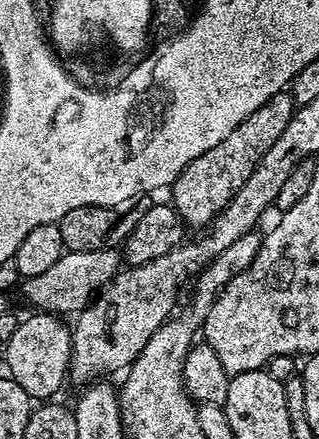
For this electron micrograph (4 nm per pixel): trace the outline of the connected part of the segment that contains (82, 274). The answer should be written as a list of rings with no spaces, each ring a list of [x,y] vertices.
[[[98,250],[95,252],[70,252],[66,251],[55,262],[38,276],[26,276],[20,281],[19,289],[25,295],[29,304],[34,304],[36,311],[41,314],[76,314],[87,305],[93,303],[98,292],[113,278],[115,269],[119,264],[119,256],[113,252]]]

